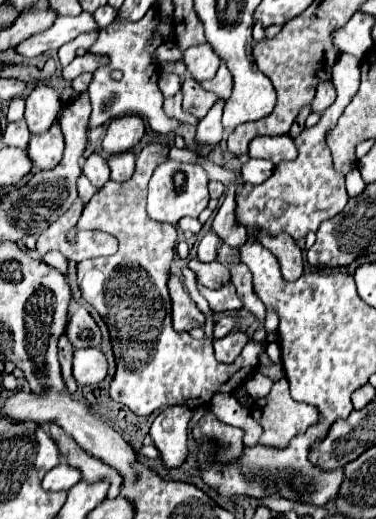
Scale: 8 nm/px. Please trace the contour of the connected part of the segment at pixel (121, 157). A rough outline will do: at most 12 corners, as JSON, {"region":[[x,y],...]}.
{"region":[[131,151],[109,157],[111,181],[131,179],[135,155]]}

